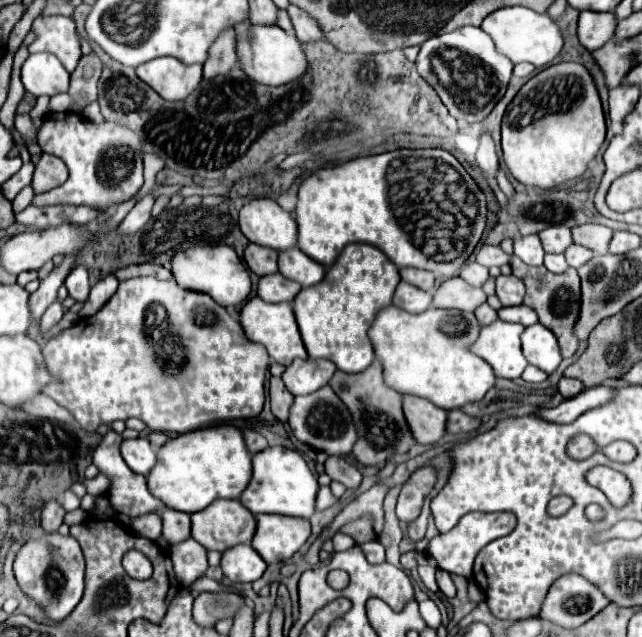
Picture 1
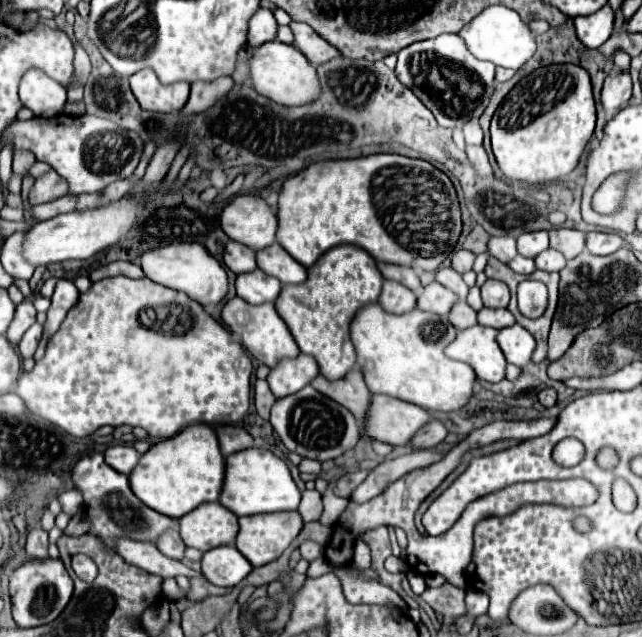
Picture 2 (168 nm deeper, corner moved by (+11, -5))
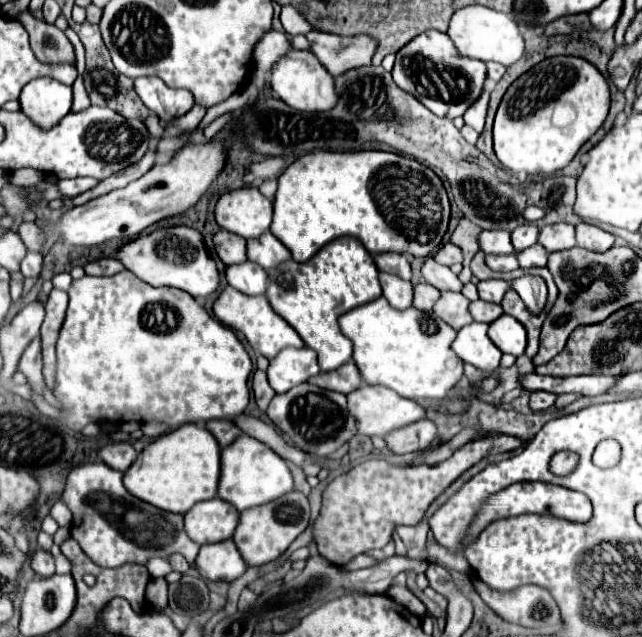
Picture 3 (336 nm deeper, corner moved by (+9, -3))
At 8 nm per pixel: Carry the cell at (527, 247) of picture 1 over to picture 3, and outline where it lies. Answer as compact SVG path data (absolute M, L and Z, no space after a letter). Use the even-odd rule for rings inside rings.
M481 231L479 233L479 247L483 253L493 253L493 255L509 255L513 253L511 237L507 231Z

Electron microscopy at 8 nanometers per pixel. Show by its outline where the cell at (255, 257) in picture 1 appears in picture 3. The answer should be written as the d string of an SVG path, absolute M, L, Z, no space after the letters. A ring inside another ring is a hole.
M219 229L213 235L213 245L215 245L215 253L217 257L225 263L225 265L233 265L233 263L243 263L247 259L245 255L245 239Z

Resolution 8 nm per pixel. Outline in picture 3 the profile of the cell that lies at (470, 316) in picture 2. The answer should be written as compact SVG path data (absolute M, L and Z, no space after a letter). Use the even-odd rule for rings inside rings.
M443 291L439 301L433 307L433 313L443 319L447 325L451 325L455 331L459 331L461 327L473 323L473 317L469 315L469 299L461 293L453 293L453 291Z

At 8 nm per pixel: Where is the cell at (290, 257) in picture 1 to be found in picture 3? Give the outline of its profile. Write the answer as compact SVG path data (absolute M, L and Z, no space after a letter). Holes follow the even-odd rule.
M269 231L263 233L263 237L247 241L247 259L259 263L263 269L275 267L287 261L289 257L291 257L289 249L281 245L281 241L275 235L271 235Z

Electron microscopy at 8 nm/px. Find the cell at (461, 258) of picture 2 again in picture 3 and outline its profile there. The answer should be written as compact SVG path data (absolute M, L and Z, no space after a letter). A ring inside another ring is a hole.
M445 243L441 245L441 249L433 255L433 259L441 265L453 265L453 263L461 263L463 261L463 253L457 245L453 243Z

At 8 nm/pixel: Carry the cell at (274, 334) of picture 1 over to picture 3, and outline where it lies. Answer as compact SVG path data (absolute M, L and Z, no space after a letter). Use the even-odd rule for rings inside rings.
M225 287L219 293L217 301L213 303L213 313L227 327L231 327L235 331L241 331L245 335L245 339L249 341L249 345L257 353L265 355L267 359L273 359L285 347L303 347L305 345L301 341L301 337L297 335L297 331L271 309L271 305L269 305L269 301L267 301L265 295L251 297L251 295L245 295L241 291L233 289L233 287Z

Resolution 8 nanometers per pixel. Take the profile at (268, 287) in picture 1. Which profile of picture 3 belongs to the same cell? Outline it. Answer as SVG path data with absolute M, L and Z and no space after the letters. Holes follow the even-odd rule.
M243 261L243 265L227 265L225 279L231 287L245 295L263 295L267 289L267 273L253 261Z

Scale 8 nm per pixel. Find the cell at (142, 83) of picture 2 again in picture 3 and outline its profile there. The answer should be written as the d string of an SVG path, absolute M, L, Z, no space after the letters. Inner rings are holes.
M159 77L135 79L135 91L145 107L165 123L175 121L195 105L191 93L187 93L185 89L167 87Z

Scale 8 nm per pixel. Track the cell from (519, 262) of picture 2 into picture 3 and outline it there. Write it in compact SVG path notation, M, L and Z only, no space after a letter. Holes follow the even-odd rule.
M485 255L485 265L491 267L491 271L513 271L519 267L515 255Z

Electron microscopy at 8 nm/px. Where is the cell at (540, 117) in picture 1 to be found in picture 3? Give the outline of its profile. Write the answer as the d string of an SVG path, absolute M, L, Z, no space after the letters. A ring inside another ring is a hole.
M571 55L543 59L507 89L493 125L495 155L513 173L553 175L569 165L581 145L603 125L609 105L609 83L595 65Z

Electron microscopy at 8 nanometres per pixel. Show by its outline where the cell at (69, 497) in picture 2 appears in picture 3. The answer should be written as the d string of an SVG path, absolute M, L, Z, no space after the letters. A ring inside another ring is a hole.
M57 501L57 503L53 505L53 509L51 509L51 517L57 521L59 527L67 527L67 525L71 525L71 511L69 511L67 505L61 503L61 501Z

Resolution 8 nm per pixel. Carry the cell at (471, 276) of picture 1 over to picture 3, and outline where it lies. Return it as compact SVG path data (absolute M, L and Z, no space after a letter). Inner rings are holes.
M431 257L425 259L425 263L421 267L421 275L425 277L427 283L437 287L439 291L461 291L461 287L463 287L461 281L457 279L457 275L449 267L435 263Z

